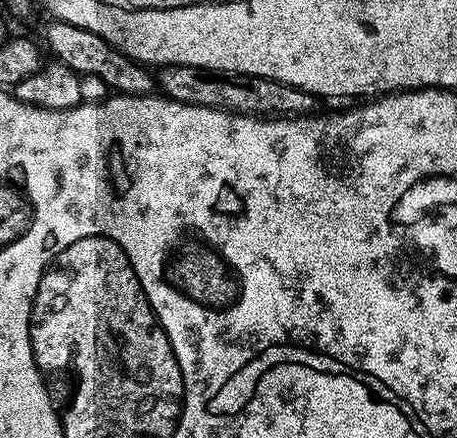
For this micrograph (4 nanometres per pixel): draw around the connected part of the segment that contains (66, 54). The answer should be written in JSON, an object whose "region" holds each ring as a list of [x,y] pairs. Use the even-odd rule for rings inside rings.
{"region":[[[48,20],[43,29],[42,44],[47,44],[46,52],[52,53],[54,60],[69,67],[80,77],[97,75],[106,83],[111,91],[128,97],[145,97],[154,94],[157,89],[157,77],[148,66],[134,61],[126,53],[122,53],[116,45],[111,45],[101,35],[89,31],[85,27],[77,27],[73,23]]]}

